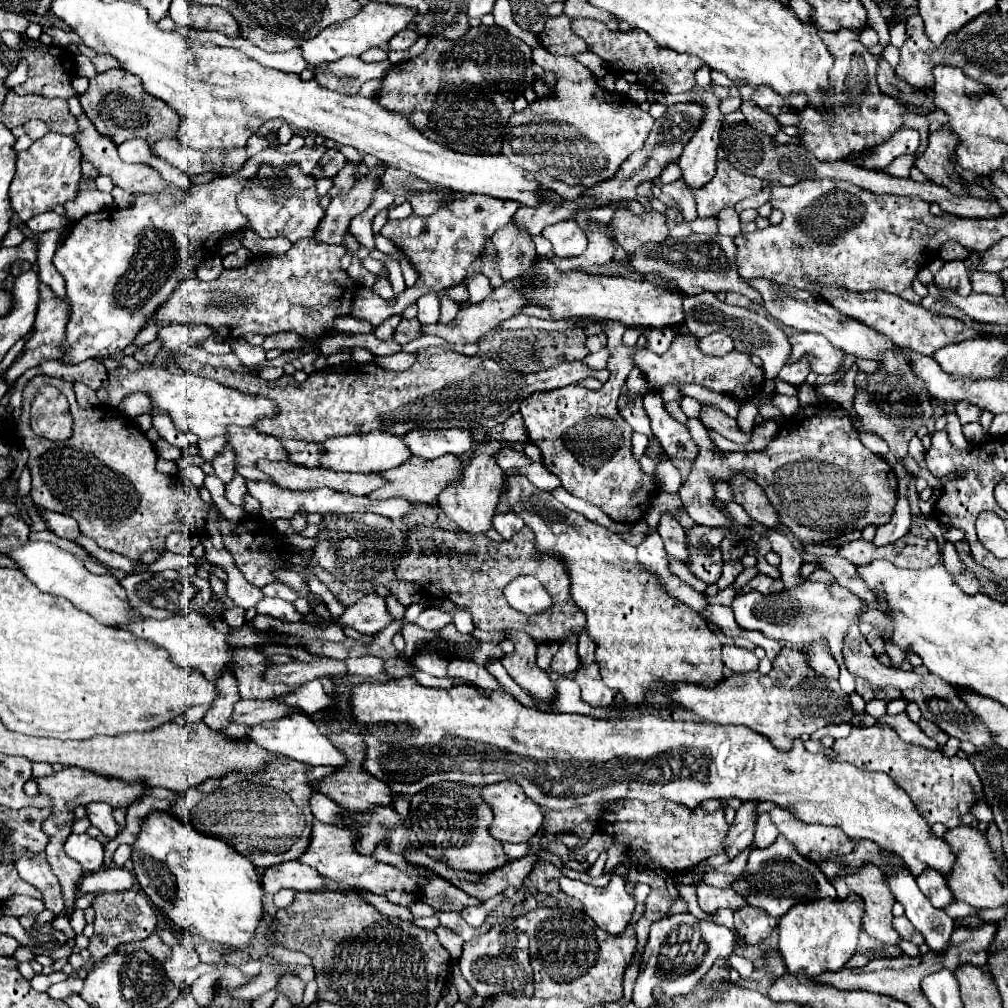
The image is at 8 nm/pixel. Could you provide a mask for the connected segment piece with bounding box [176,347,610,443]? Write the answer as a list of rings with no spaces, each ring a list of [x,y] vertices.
[[[426,347],[416,351],[416,363],[408,371],[390,371],[376,363],[346,361],[340,365],[324,367],[308,375],[304,383],[296,383],[294,377],[282,375],[280,379],[266,381],[260,375],[236,373],[212,365],[200,365],[190,357],[176,357],[182,369],[190,369],[198,377],[212,377],[230,389],[244,393],[260,393],[270,401],[276,401],[280,413],[276,417],[264,417],[254,429],[274,435],[280,441],[302,439],[320,443],[326,437],[388,431],[394,435],[406,435],[414,429],[492,429],[502,425],[518,405],[536,391],[552,391],[566,385],[576,385],[584,379],[608,381],[608,369],[592,369],[584,361],[562,361],[550,369],[536,373],[516,373],[502,369],[492,359],[468,357],[442,347]]]

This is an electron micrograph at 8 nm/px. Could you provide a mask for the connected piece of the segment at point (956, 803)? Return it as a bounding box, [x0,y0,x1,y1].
[834,727,984,825]

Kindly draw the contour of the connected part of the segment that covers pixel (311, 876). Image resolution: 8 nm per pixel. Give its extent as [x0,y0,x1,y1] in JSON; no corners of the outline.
[262,861,324,893]

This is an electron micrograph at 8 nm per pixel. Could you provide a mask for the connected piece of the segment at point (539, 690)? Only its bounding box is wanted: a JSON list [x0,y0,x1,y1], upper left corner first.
[502,633,556,711]

